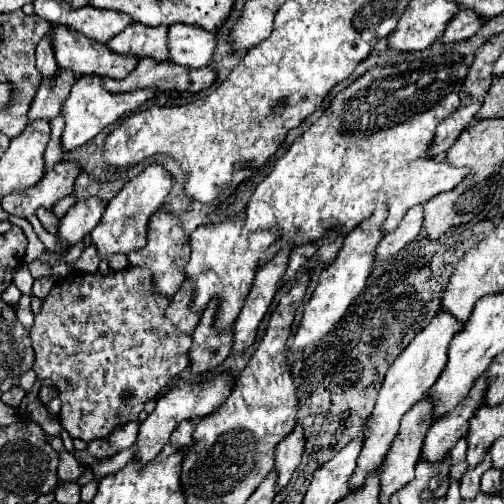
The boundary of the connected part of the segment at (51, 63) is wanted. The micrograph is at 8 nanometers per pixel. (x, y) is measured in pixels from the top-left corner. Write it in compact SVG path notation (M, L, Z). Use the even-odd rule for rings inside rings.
M46 34L38 48L36 48L36 68L38 72L42 74L42 78L54 78L56 76L56 70L58 70L58 64L52 56L52 44L50 44L50 34Z

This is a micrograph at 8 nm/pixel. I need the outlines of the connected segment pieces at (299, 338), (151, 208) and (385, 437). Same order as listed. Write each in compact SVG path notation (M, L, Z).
M380 210L380 212L372 214L368 220L364 220L362 224L358 224L344 238L344 244L342 244L340 252L336 254L334 262L322 270L320 280L318 280L318 286L316 286L310 302L304 306L304 314L302 314L298 332L294 334L292 350L302 350L302 348L318 342L326 334L330 334L338 326L340 318L346 314L346 310L352 304L352 300L362 292L362 288L366 286L366 280L370 276L370 270L372 270L374 250L376 250L378 242L384 236L382 230L380 230L380 224L382 224L384 216L386 216L386 212Z
M150 164L136 178L128 180L124 188L108 202L100 224L92 230L92 242L98 250L100 260L108 260L114 254L138 252L146 244L146 226L148 218L162 206L172 188L172 176L158 164Z
M438 312L430 324L418 332L414 336L414 340L404 348L404 352L394 360L394 364L390 366L390 370L386 372L386 378L382 382L382 388L378 392L378 398L376 398L376 406L374 406L374 412L372 412L372 420L368 422L368 432L366 432L366 440L364 440L364 448L358 456L358 466L356 466L356 472L352 474L352 480L350 480L350 486L352 490L360 488L362 482L364 482L364 476L368 472L372 472L374 468L378 468L384 458L386 458L386 452L390 450L390 444L392 440L396 438L398 434L398 428L400 428L400 420L402 416L420 400L424 398L424 394L430 390L430 386L438 380L438 376L442 374L444 366L446 366L446 360L448 360L448 346L450 346L450 340L454 338L456 332L460 332L464 328L464 324L460 320L456 320L450 312Z

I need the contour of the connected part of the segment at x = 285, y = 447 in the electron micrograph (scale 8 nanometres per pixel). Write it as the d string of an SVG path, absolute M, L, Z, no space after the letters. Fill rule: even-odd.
M296 426L278 446L274 452L274 468L278 472L276 478L276 492L282 492L290 482L292 472L300 464L300 456L304 452L304 434L302 426Z

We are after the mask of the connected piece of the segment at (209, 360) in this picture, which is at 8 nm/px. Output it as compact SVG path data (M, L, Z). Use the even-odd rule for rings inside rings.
M216 300L204 308L202 318L192 334L192 348L188 352L190 356L190 368L192 374L204 374L214 370L218 364L222 364L230 356L230 346L232 346L232 330L216 332L214 330L214 310L216 310Z

